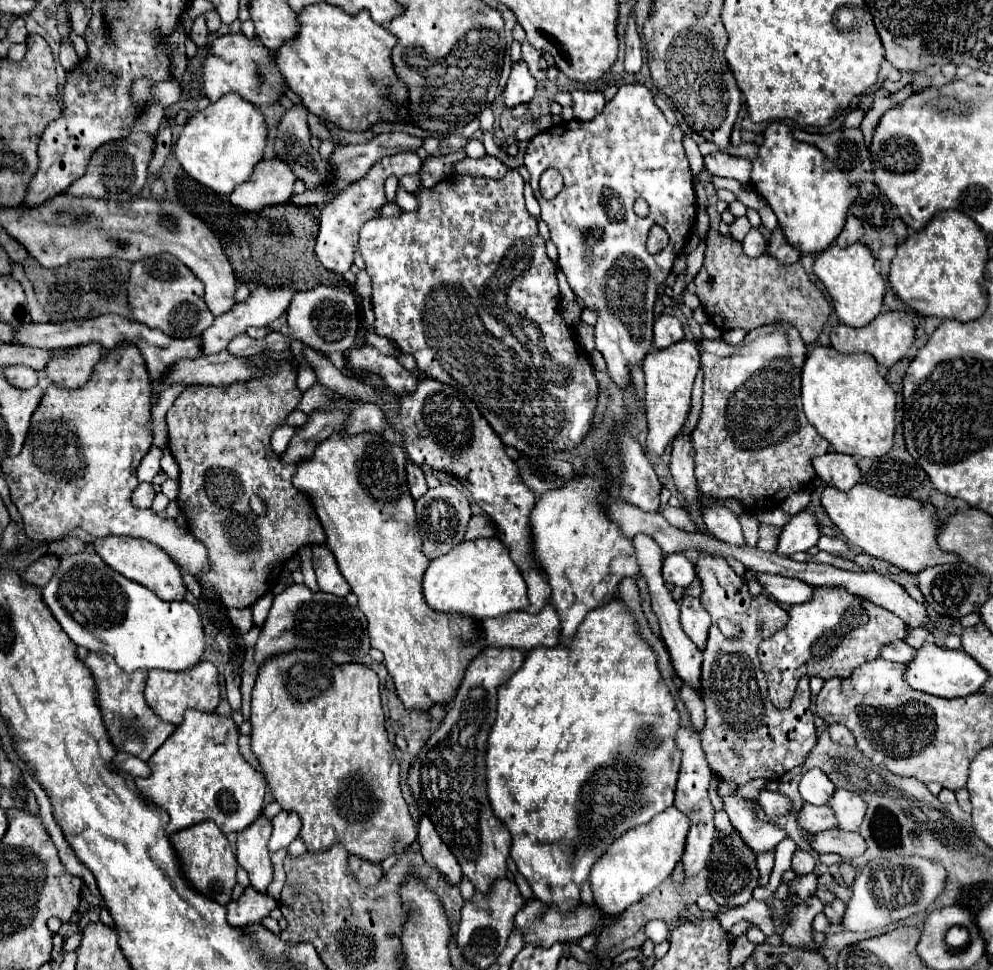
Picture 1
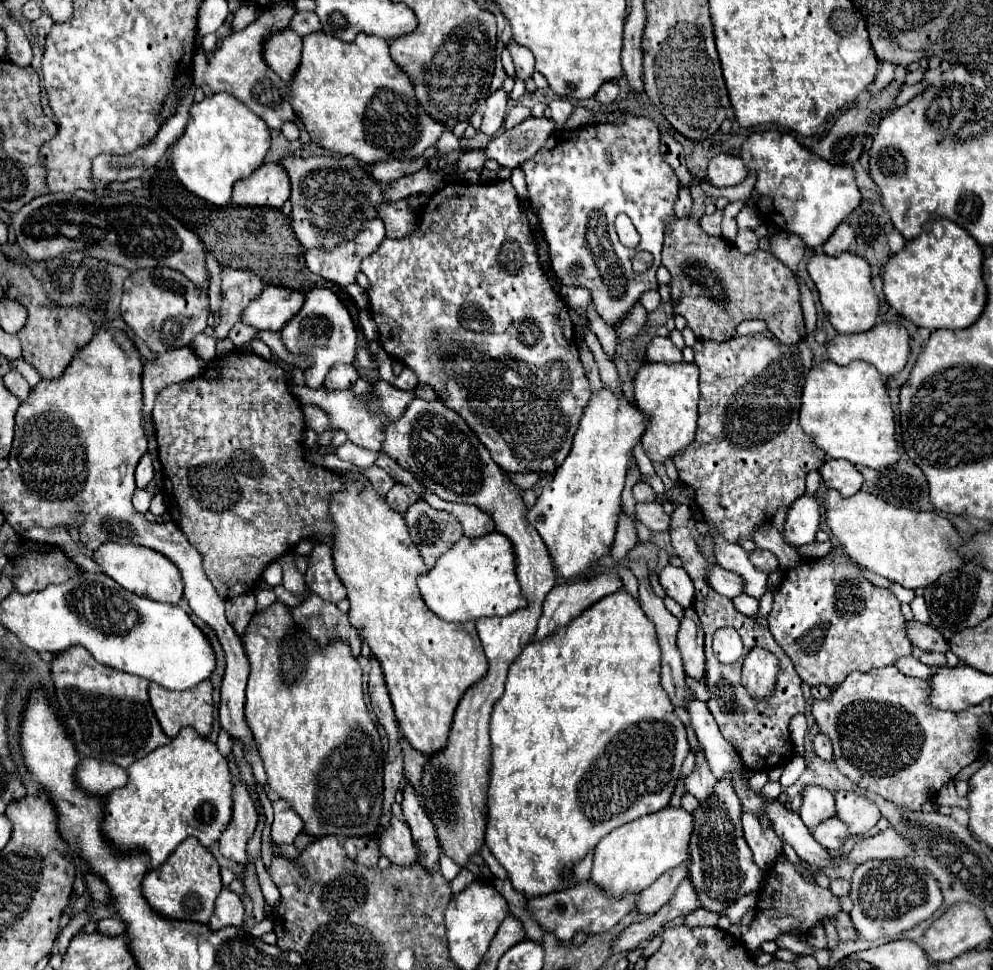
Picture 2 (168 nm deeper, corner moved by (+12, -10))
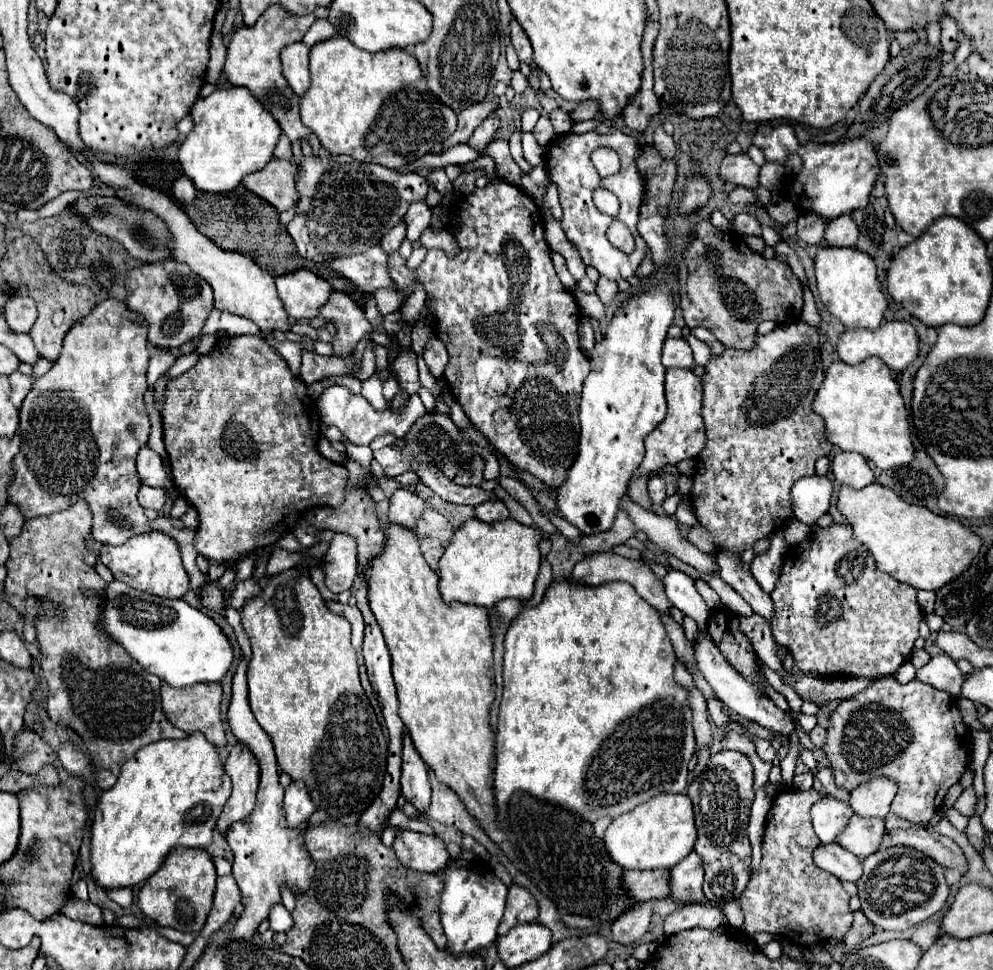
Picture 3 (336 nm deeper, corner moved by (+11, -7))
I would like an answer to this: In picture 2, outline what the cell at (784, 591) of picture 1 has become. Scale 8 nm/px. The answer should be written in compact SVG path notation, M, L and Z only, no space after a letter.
M714 563L714 565L708 567L708 575L706 575L704 579L708 581L708 585L710 585L716 593L720 593L720 595L724 595L724 597L728 597L728 599L734 599L736 595L742 593L740 577L738 577L736 573L732 573L732 571L722 569L718 563Z

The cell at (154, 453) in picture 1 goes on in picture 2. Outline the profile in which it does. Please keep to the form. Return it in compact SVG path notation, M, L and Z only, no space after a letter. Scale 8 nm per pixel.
M146 453L146 455L140 459L138 467L136 467L136 485L138 485L140 489L144 489L144 487L148 487L148 485L152 485L152 483L154 483L154 465L152 465L150 455Z

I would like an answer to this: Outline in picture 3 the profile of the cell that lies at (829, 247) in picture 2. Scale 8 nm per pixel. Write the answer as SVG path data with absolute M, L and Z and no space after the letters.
M849 214L831 220L825 228L825 240L829 246L855 246L857 244L857 224Z

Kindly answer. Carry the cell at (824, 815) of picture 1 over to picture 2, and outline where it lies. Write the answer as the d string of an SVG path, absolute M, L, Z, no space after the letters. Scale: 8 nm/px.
M832 817L826 819L824 823L820 823L820 827L816 827L816 831L812 831L812 835L816 837L816 841L824 847L828 847L828 851L838 851L852 835L848 833L846 823L842 823L840 819Z

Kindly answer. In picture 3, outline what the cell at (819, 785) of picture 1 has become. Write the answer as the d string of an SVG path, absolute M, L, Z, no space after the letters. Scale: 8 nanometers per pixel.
M825 794L811 808L811 820L813 820L813 828L815 828L815 834L819 836L819 840L823 844L833 842L835 836L845 828L851 814L853 814L853 810L849 808L847 802L841 802L837 798Z

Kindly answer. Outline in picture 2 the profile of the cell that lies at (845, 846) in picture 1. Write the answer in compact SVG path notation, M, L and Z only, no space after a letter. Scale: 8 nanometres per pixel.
M888 827L886 831L856 843L852 853L846 857L856 863L864 863L868 859L902 859L910 855L914 855L914 843L898 835L894 827Z

